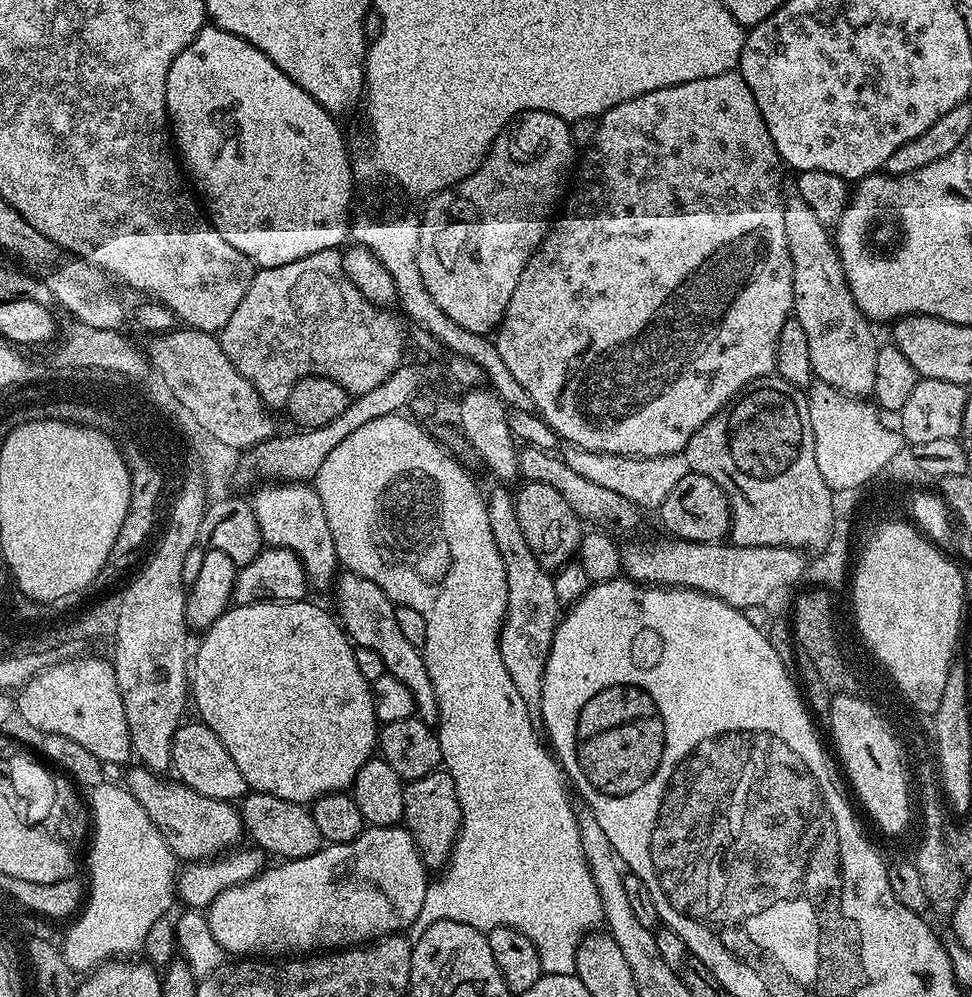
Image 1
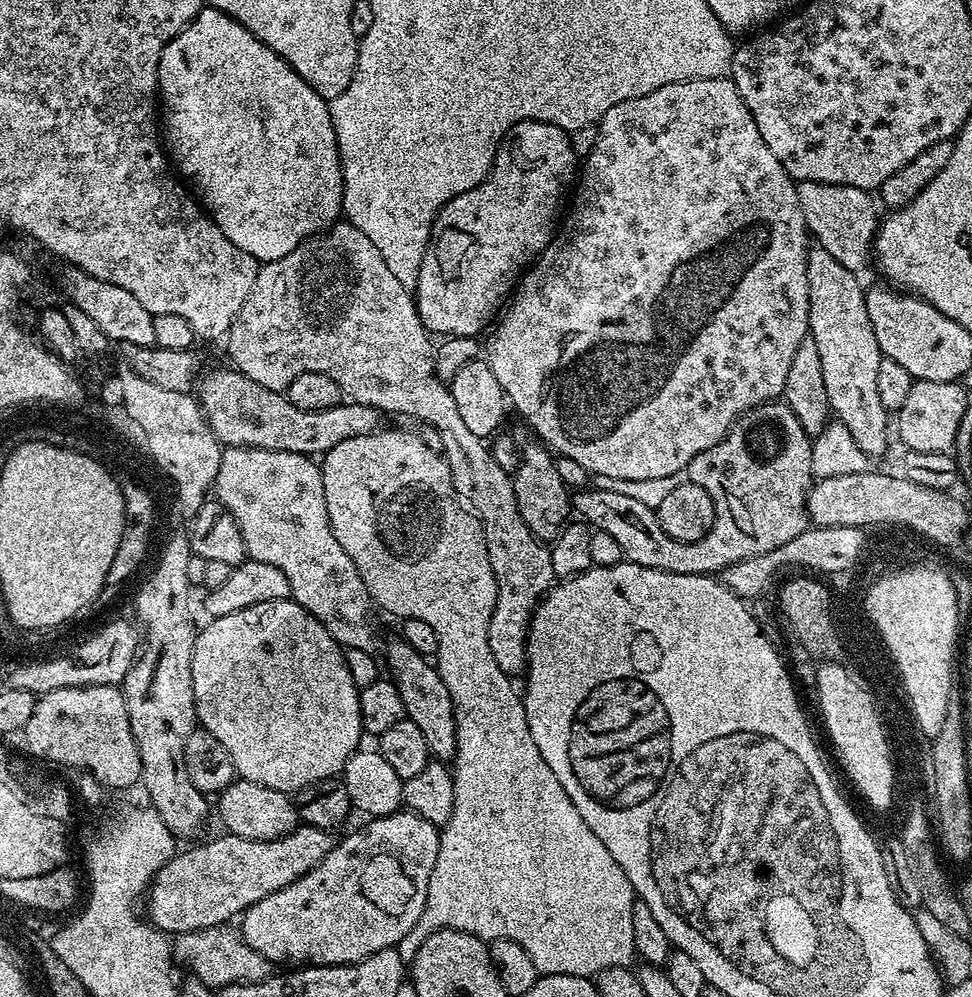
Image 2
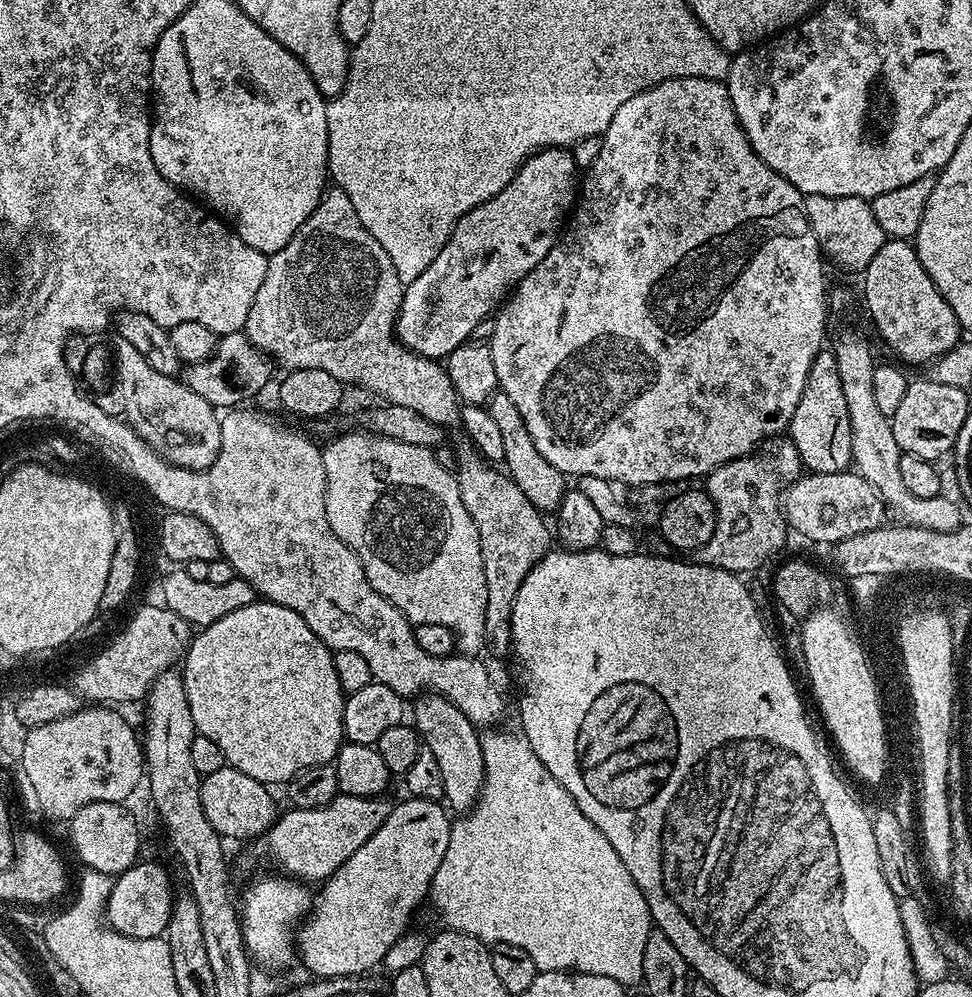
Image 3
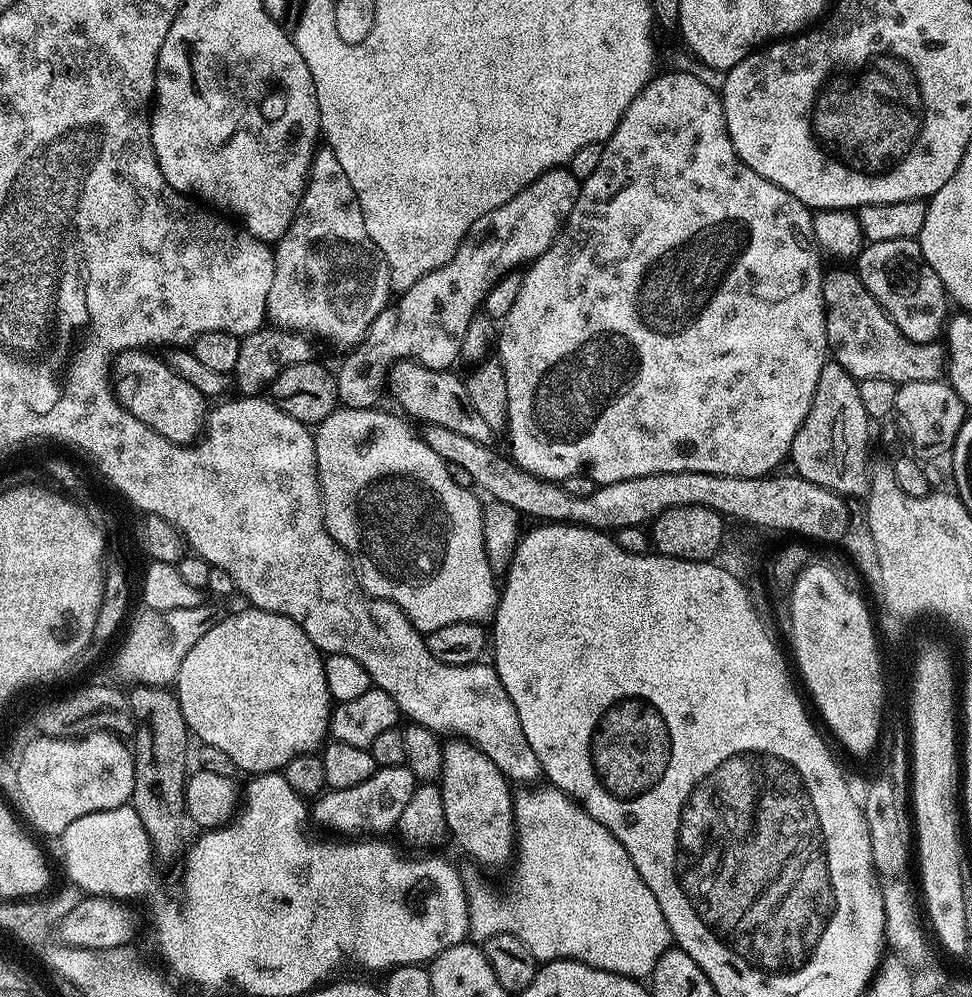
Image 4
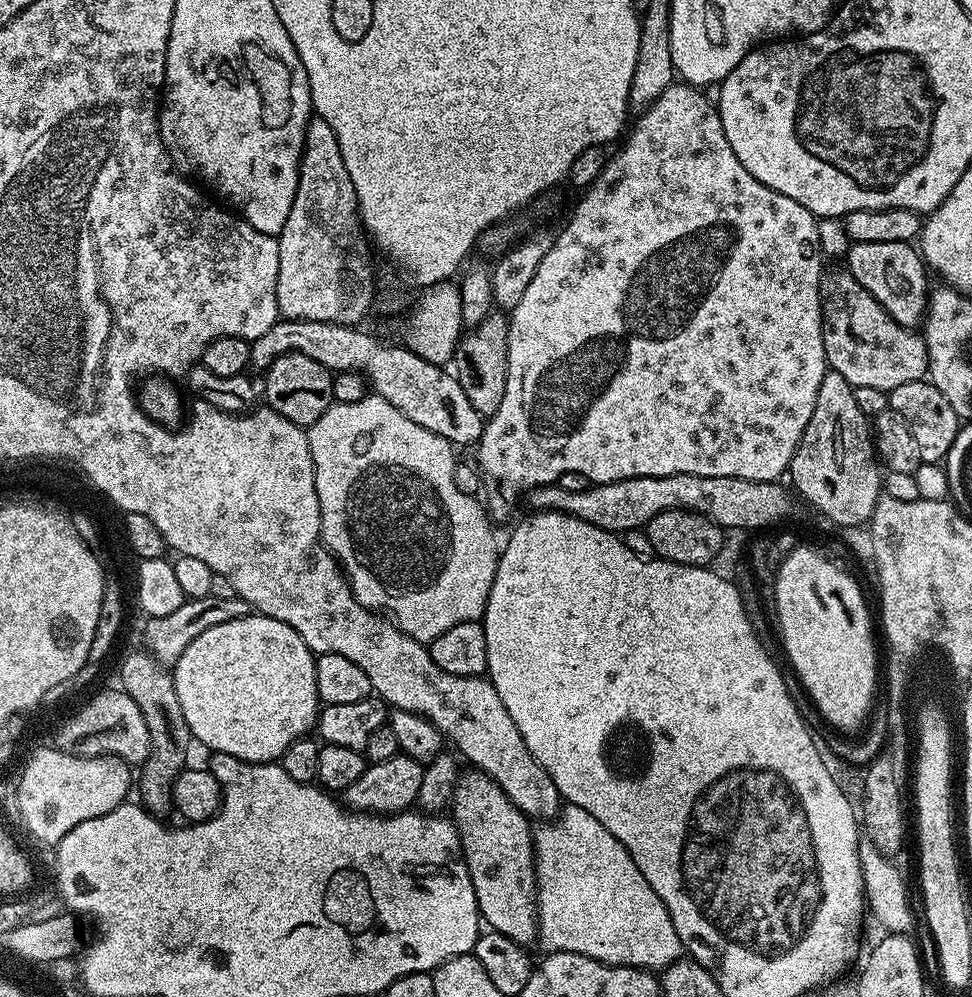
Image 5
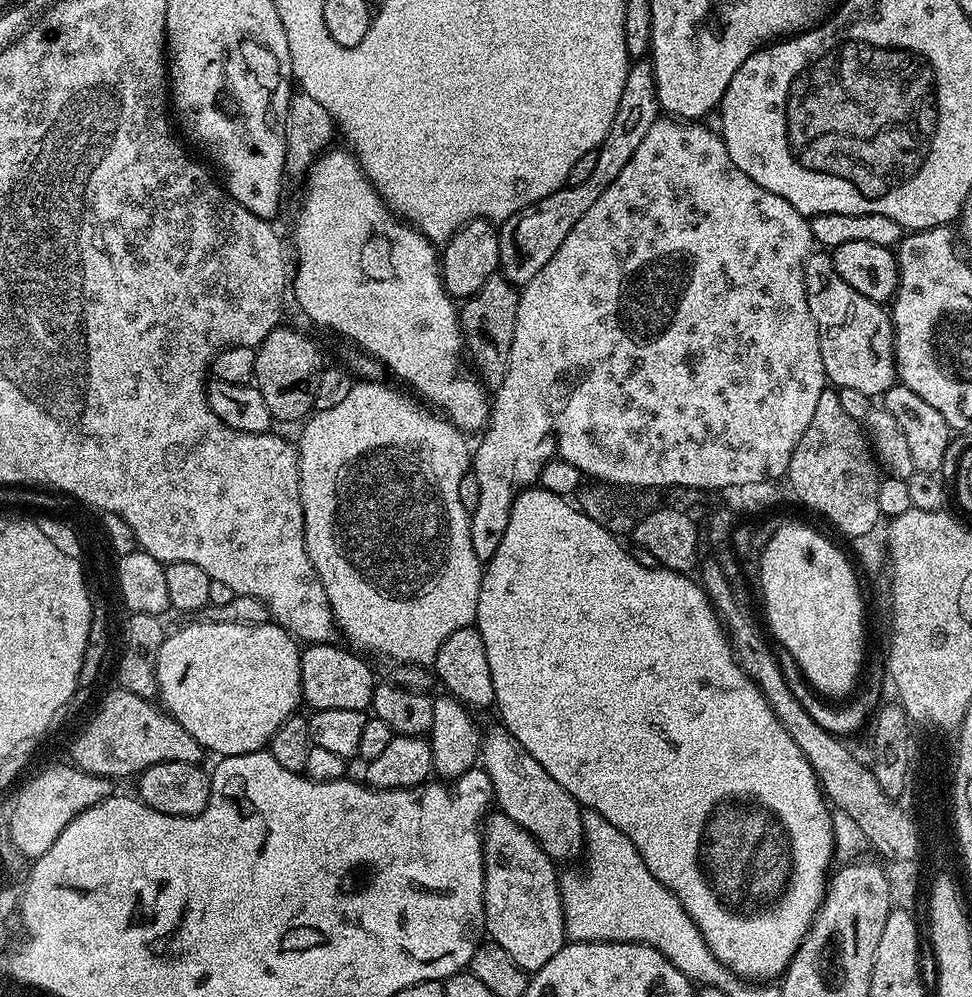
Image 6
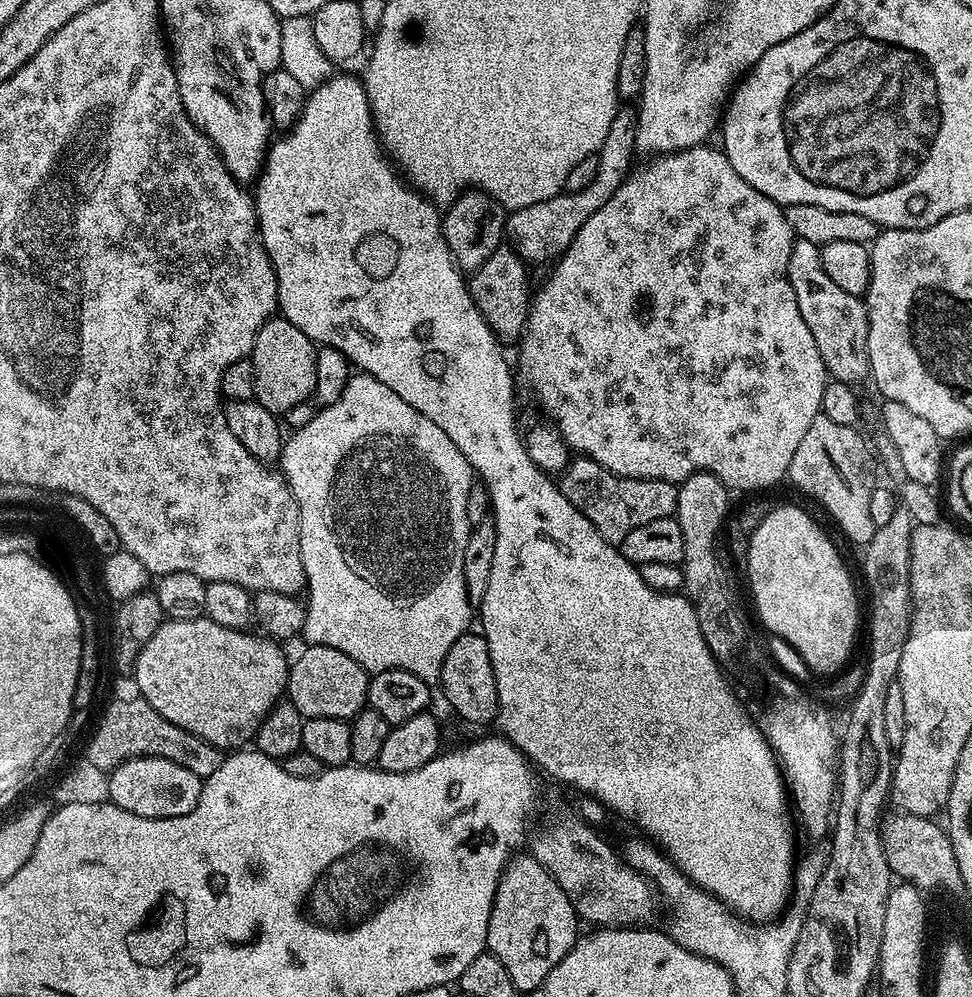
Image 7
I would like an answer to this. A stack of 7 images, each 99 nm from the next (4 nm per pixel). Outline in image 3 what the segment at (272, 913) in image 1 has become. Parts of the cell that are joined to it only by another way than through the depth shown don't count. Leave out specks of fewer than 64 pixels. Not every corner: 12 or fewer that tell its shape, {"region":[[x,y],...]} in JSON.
{"region":[[393,803],[319,885],[294,952],[363,977],[450,846],[443,803]]}

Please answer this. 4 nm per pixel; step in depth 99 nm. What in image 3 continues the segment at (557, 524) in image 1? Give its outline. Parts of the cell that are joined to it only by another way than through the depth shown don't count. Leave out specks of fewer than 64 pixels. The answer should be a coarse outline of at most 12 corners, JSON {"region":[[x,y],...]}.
{"region":[[510,394],[486,405],[502,433],[506,475],[541,510],[556,510],[566,477],[534,446]]}

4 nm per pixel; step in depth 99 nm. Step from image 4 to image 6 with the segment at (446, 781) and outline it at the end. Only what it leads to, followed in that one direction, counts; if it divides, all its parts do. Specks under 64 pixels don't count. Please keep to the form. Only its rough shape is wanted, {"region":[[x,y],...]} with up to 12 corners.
{"region":[[483,821],[484,927],[529,974],[566,942],[557,865]]}

